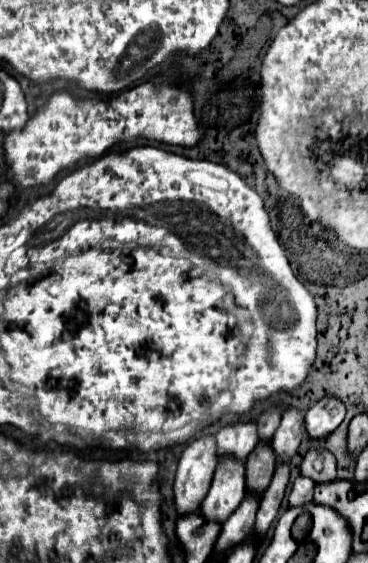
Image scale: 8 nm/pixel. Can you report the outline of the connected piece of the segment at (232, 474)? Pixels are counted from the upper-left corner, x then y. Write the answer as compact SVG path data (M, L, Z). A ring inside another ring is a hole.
M224 458L214 474L212 486L208 490L208 496L204 498L200 512L202 518L208 522L218 522L224 524L232 510L240 506L244 500L244 466L242 462L234 458Z

